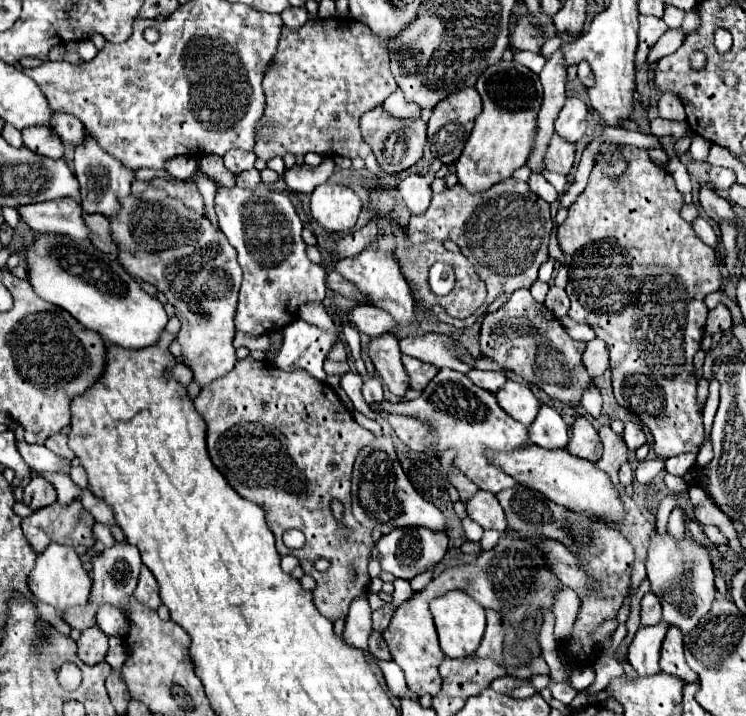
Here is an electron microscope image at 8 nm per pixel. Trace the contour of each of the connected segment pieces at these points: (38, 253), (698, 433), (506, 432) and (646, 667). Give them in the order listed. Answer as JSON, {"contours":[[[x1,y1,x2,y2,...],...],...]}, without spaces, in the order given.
{"contours":[[[40,234,34,244,24,248,24,256,34,292,42,300,70,312,84,328,98,332,106,344,130,350,148,348,164,332,168,314,160,300,144,292,114,254,104,254,90,242,70,240,68,236]],[[620,146,618,152,626,160,626,170,616,180,612,180,610,176,604,176,604,168,608,168,612,156,608,156,608,154,602,156,596,162,596,166,592,168,592,174,590,174,586,190,570,206,570,214,564,220,564,224,558,226,558,244,560,244,560,248,566,254,566,270,568,270,566,294,568,294,570,302,572,302,572,306,568,310,568,316,572,320,576,320,576,322,582,322,582,324,588,324,588,326,598,326,598,328,594,328,594,332,596,332,598,338,602,338,608,344,608,352,610,352,612,388,614,388,616,402,622,408,634,412,640,418,640,422,644,426,648,426,648,430,650,430,650,434,654,438,654,444,652,444,654,454,658,458,680,456,680,454,686,454,686,452,698,454,700,448,702,448,702,444,704,444,704,440,706,440,706,430,704,430,704,424,702,424,702,406,696,400,696,382,698,382,698,378,696,378,696,368,692,364,692,358,694,358,694,354,700,348,702,332,704,332,704,326,706,326,708,308,704,304,704,298,706,298,706,294,720,290,722,272,720,272,720,268,716,264,716,252,714,252,714,248,710,248,708,244,704,244,694,234,692,226,680,216,684,200,682,200,682,192,678,192,678,188,674,184,672,174,666,172,662,166,654,164,650,160,650,156,648,156,648,150,642,150,642,148,636,148,636,146]],[[442,368,430,384,422,390,422,394,410,402,382,402,382,410,392,412,392,414,402,414,410,416,422,422,428,422,438,440,434,444,434,452,440,458,446,450,454,450,454,460,452,464,468,476,480,490,498,494,504,488,514,488,518,482,512,480,512,476,500,472,496,464,490,462,488,454,490,452,514,452,518,448,524,448,530,444,528,440,528,430,524,424,518,420,512,420,500,404,496,402,496,396,492,392,484,392,484,388,476,388,472,380,468,380,466,374,460,374,450,368]],[[666,620,654,626,640,626,630,648,628,648,628,662,638,674,656,674,660,672,658,658,660,658,660,648,662,640,668,632]]]}

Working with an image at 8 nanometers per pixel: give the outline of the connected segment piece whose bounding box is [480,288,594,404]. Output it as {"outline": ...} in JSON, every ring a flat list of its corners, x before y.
{"outline":[[516,290,504,306,486,314,480,328,480,348,484,356,522,376,526,382,536,384,552,400,578,404,582,394,594,386,594,380,582,364,586,342,572,340,560,320,530,296,530,290]]}

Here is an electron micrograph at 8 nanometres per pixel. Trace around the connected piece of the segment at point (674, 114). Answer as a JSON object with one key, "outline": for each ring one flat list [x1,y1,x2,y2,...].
{"outline":[[664,92,658,100,658,116,660,118,670,118,670,120,686,120,682,100,676,94]]}

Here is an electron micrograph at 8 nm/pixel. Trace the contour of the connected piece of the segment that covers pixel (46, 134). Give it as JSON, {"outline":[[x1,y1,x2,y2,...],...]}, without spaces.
{"outline":[[32,126,32,128,24,128,22,130,22,140,24,146,40,156,58,160,64,154,64,146,62,140,56,136,56,132,52,128,44,128,44,126]]}

